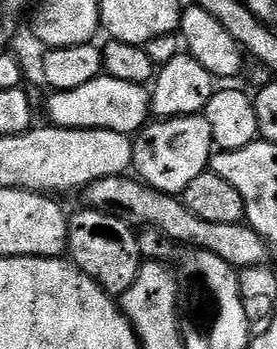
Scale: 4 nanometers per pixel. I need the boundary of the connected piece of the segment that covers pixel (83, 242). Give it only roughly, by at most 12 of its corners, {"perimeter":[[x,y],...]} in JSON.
{"perimeter":[[82,208],[68,258],[111,296],[144,261],[135,227]]}

